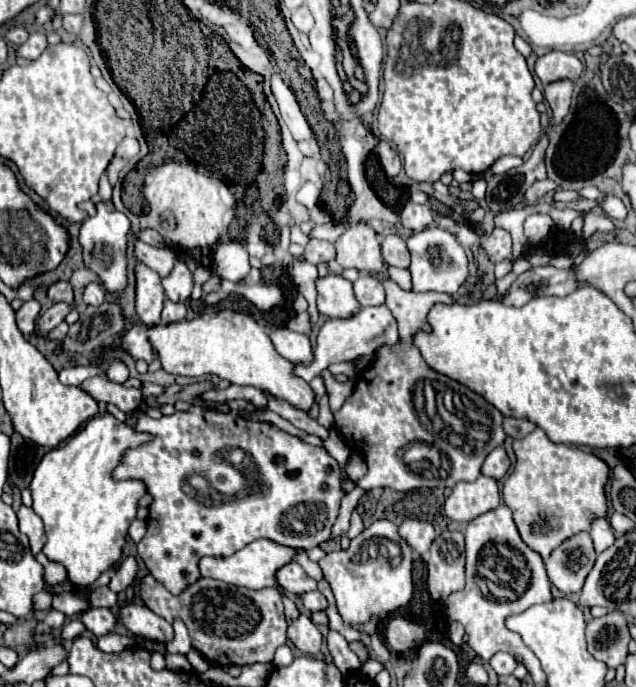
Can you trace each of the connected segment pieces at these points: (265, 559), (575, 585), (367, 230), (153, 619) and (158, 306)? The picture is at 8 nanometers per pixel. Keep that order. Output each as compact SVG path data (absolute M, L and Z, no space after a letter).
M260 538L260 540L250 542L242 550L234 552L232 556L224 556L224 558L204 556L200 560L198 568L200 568L202 576L222 580L222 582L228 582L228 584L234 584L234 586L246 586L246 588L252 588L252 590L260 590L260 588L266 588L266 586L276 586L276 580L274 580L276 570L280 566L284 566L286 562L290 562L292 556L294 556L292 548L282 546L278 542L272 542L272 540L266 540L266 538Z
M584 532L576 534L576 538L570 538L560 548L556 548L544 564L550 582L562 594L578 594L588 572L594 566L594 560L596 554L592 548L592 538L588 532Z
M368 222L348 224L342 236L334 242L336 262L344 268L360 268L366 272L382 272L380 240Z
M126 602L120 604L120 622L136 636L170 642L172 640L172 624L166 622L162 616L154 614L140 602Z
M142 262L136 264L134 276L136 276L136 314L148 326L158 324L164 300L160 276Z

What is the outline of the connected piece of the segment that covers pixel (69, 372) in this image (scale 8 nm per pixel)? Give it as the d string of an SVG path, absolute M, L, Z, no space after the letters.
M70 366L58 372L60 382L68 386L80 386L86 378L92 378L92 376L106 376L106 372L96 366Z

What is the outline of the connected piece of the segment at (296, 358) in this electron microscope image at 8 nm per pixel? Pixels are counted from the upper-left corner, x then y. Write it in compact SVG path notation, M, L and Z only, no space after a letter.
M266 326L266 332L276 348L276 352L290 362L310 362L312 346L306 334L298 334L278 326Z

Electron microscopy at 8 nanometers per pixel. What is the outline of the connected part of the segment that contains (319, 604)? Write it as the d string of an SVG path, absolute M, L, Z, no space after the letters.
M312 590L312 592L306 592L306 594L300 594L302 598L302 604L306 610L310 612L316 612L316 610L324 610L326 608L326 598L318 592L318 590Z

